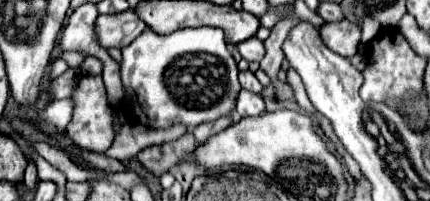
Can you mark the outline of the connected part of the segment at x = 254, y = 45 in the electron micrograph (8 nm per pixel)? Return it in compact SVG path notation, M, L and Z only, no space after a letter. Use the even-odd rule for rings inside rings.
M256 36L240 42L240 44L238 44L238 50L240 50L242 58L248 60L248 62L252 62L252 60L258 60L258 62L260 62L260 60L264 58L264 52L266 52L266 50L264 50L264 42L258 40Z

